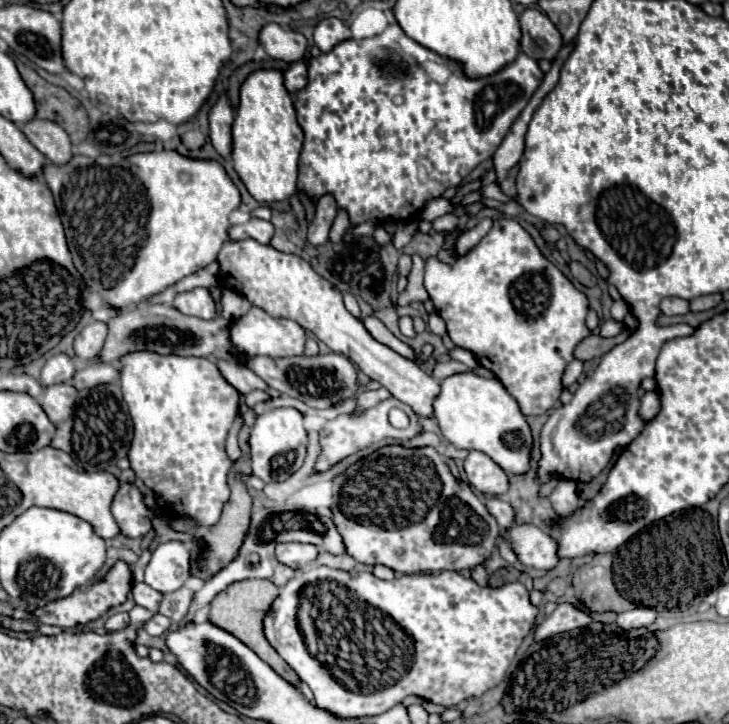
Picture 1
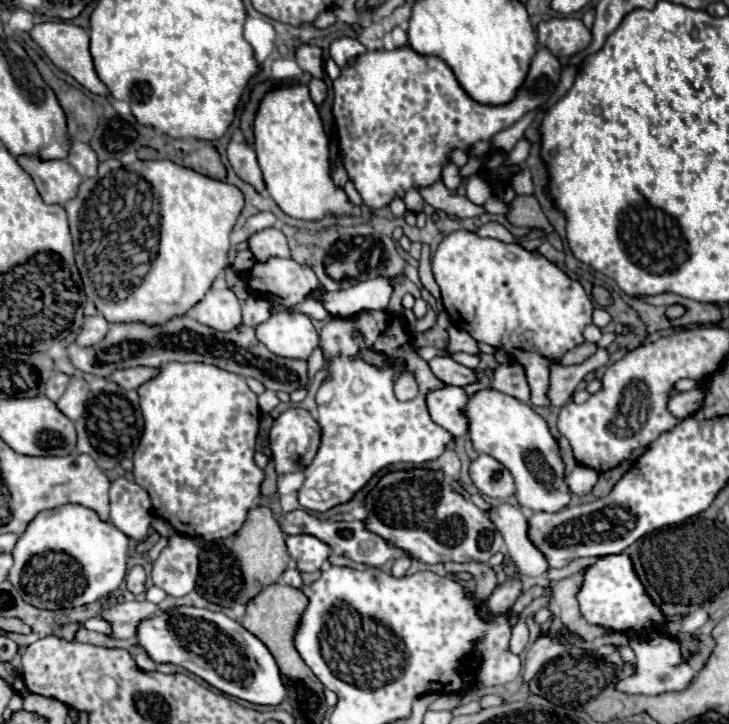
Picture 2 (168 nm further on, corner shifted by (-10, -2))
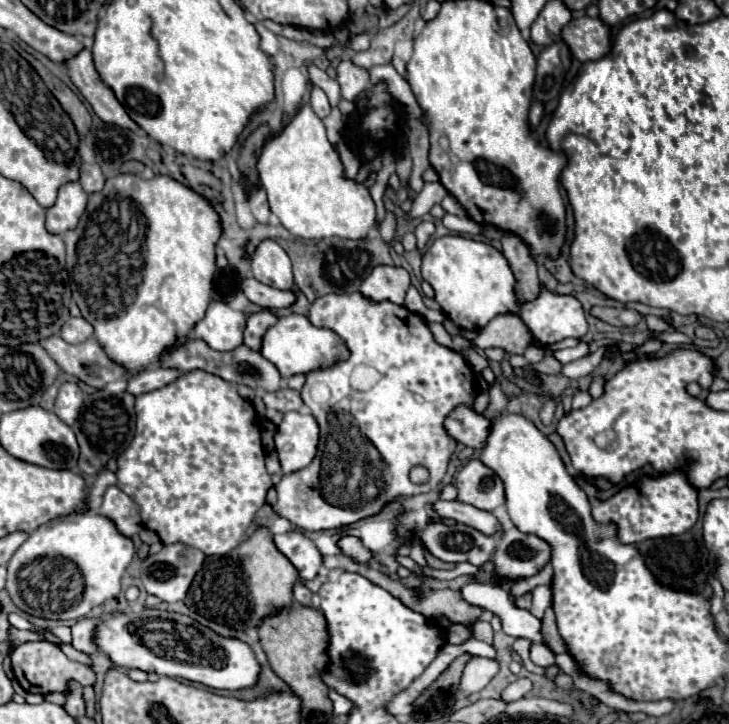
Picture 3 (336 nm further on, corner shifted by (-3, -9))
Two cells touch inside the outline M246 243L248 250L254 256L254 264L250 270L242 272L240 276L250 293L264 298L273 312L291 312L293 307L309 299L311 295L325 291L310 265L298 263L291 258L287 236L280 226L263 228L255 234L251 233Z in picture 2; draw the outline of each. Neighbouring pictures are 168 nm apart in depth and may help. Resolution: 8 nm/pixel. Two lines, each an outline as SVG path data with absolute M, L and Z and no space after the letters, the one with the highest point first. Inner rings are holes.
M280 226L263 228L255 234L251 233L246 243L256 260L271 259L274 256L291 257L287 236Z
M274 256L266 260L254 259L252 268L242 272L240 276L250 293L264 298L270 304L273 312L277 313L291 312L293 307L309 299L311 295L321 294L325 291L313 268L310 265L298 263L291 257Z

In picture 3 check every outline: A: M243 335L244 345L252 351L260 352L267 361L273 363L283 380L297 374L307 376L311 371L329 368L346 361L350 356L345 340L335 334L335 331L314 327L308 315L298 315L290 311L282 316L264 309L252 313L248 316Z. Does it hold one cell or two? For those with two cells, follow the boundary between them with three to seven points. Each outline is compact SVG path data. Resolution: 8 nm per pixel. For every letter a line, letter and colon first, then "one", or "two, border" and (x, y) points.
A: two, border (278, 316), (264, 333), (260, 352)

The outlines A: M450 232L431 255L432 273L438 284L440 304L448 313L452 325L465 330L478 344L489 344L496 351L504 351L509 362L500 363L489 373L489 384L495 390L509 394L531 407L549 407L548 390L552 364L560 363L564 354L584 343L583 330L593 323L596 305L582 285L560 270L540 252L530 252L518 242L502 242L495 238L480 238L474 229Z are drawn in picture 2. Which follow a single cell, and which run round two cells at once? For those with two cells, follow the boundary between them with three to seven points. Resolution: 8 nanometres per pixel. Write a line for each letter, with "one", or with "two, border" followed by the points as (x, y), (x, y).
A: two, border (509, 362), (515, 362), (523, 369), (529, 388), (529, 402)

